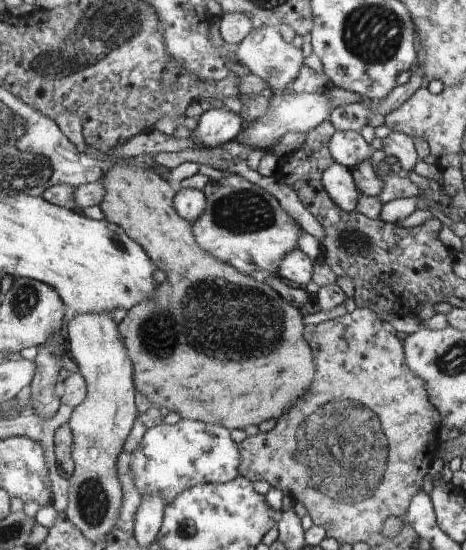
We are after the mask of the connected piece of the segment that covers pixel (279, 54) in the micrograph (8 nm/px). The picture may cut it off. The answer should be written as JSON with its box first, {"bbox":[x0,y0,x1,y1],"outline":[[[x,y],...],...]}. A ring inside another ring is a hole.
{"bbox":[237,26,305,93],"outline":[[[255,26],[249,37],[238,46],[237,60],[241,67],[260,77],[270,87],[272,93],[286,92],[299,77],[305,65],[303,50],[285,42],[275,26]]]}

